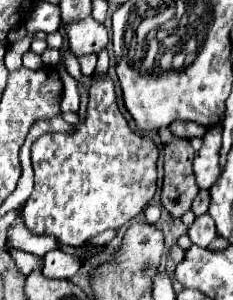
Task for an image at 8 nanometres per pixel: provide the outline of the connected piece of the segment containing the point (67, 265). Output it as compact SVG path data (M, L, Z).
M50 250L44 256L44 276L48 278L72 278L80 270L82 262L60 250Z

